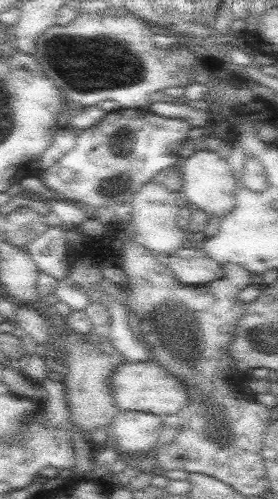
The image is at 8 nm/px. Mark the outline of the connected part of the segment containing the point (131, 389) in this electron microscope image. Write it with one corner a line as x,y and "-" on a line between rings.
153,361
130,363
117,366
113,374
113,395
118,411
145,411
165,417
178,413
187,405
189,389
177,375
167,367

